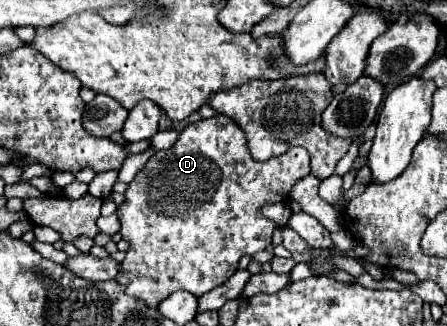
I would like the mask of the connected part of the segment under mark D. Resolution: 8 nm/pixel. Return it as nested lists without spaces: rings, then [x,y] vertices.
[[[219,114],[219,116],[213,116],[213,118],[207,118],[207,120],[197,120],[193,124],[189,124],[179,140],[175,142],[173,148],[167,148],[167,150],[159,150],[159,154],[155,158],[151,158],[145,168],[133,178],[131,184],[127,184],[127,190],[125,190],[125,200],[123,204],[117,206],[117,216],[119,216],[119,222],[121,222],[121,228],[119,228],[119,234],[123,240],[129,242],[129,250],[125,252],[125,260],[121,262],[121,272],[115,276],[115,280],[125,286],[125,292],[137,300],[141,300],[143,304],[149,304],[149,306],[157,306],[161,300],[165,300],[171,292],[175,290],[187,290],[191,292],[193,296],[203,296],[205,292],[221,286],[235,270],[237,270],[237,264],[239,260],[245,256],[245,254],[255,254],[259,250],[265,250],[269,244],[271,244],[271,234],[273,230],[277,228],[277,224],[269,218],[265,218],[261,214],[261,206],[265,202],[285,202],[287,200],[287,192],[289,188],[301,178],[301,176],[307,176],[309,174],[309,154],[305,148],[289,148],[285,154],[277,156],[277,158],[271,158],[267,162],[255,162],[243,142],[243,132],[241,128],[227,116]]]

